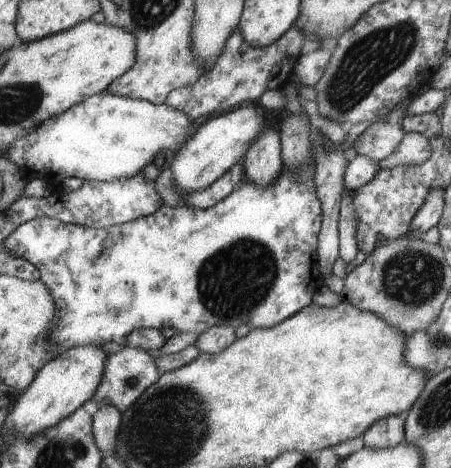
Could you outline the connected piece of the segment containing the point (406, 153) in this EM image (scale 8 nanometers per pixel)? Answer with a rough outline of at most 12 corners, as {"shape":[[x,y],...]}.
{"shape":[[406,132],[380,169],[421,165],[431,157],[422,133]]}

